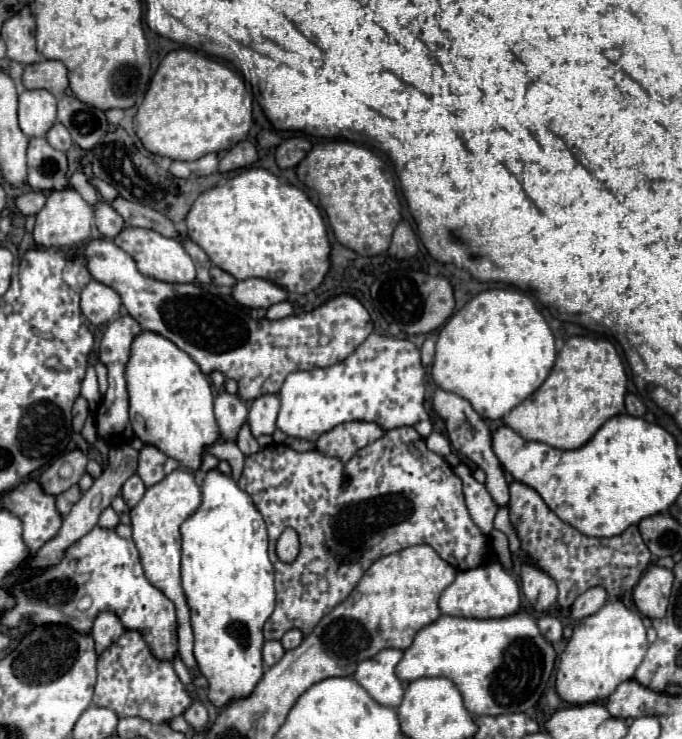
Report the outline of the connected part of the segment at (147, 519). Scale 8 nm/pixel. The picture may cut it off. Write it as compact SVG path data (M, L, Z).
M175 469L169 473L163 481L147 487L147 493L143 499L129 511L131 517L131 529L133 529L133 541L137 545L145 577L161 589L177 609L177 621L179 621L179 657L189 669L191 677L199 677L197 661L193 657L193 631L189 623L189 607L185 603L185 595L181 589L181 573L179 573L179 559L181 559L181 533L179 525L195 513L195 509L201 505L201 489L195 483L193 473L187 469Z

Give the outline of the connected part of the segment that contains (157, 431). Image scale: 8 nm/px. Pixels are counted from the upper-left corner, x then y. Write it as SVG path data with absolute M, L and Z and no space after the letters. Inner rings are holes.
M141 331L133 339L129 365L125 365L129 389L129 417L135 437L145 445L155 445L181 465L197 471L205 445L219 439L213 415L213 391L199 365L173 341L153 331Z

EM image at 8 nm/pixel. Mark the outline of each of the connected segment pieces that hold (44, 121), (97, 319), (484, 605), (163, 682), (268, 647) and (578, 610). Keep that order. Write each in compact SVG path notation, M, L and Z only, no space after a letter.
M27 89L19 95L19 127L27 137L43 137L55 123L57 99L45 89Z
M95 279L81 291L82 316L94 326L103 325L109 319L113 319L119 307L121 307L119 293Z
M485 563L481 567L461 571L439 599L441 613L455 615L455 617L477 617L477 619L509 617L509 613L517 613L519 607L521 607L519 585L501 567L501 563Z
M125 631L117 643L99 655L97 671L99 679L93 705L113 709L119 717L141 717L151 723L167 723L191 705L191 697L173 671L173 665L155 659L137 631Z
M267 641L263 645L263 663L267 667L271 667L283 657L283 653L285 653L285 649L283 649L283 645L279 641Z
M601 587L587 589L583 595L577 597L577 601L571 607L571 619L583 619L587 615L597 613L607 603L607 591Z

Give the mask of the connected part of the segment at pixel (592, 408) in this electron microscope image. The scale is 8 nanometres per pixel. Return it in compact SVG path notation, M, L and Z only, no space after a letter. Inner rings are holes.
M569 337L557 353L557 361L555 355L555 365L545 383L505 415L503 423L527 441L541 441L557 449L579 449L609 417L625 411L623 389L627 391L627 375L613 343Z

